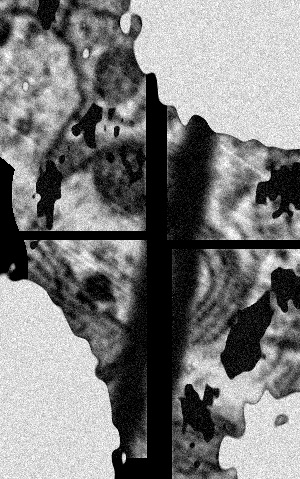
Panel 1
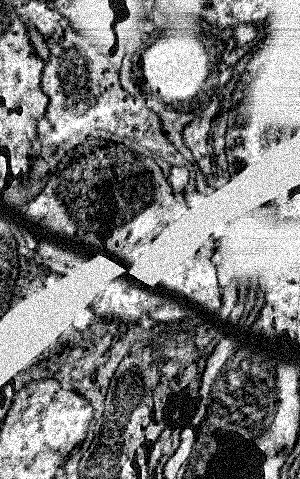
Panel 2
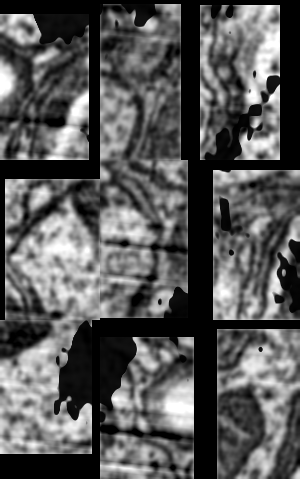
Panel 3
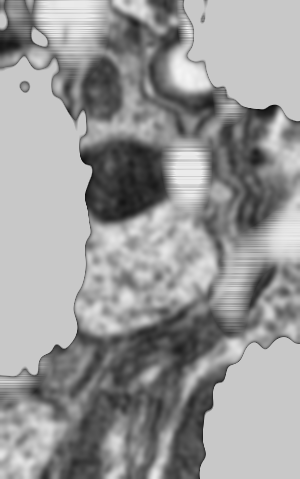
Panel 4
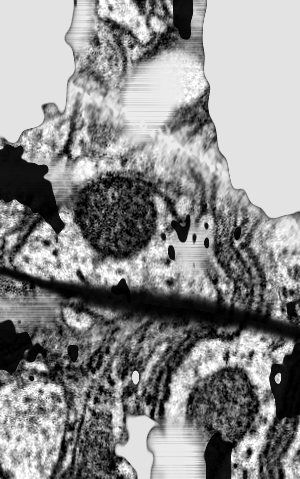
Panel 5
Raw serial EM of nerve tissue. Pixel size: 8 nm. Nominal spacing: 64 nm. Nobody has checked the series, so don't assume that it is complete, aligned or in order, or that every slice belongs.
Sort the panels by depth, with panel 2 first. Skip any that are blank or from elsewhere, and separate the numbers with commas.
2, 4, 3, 5, 1

